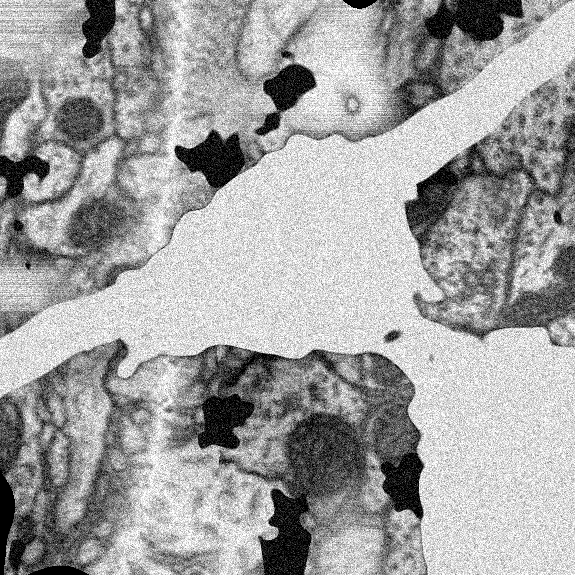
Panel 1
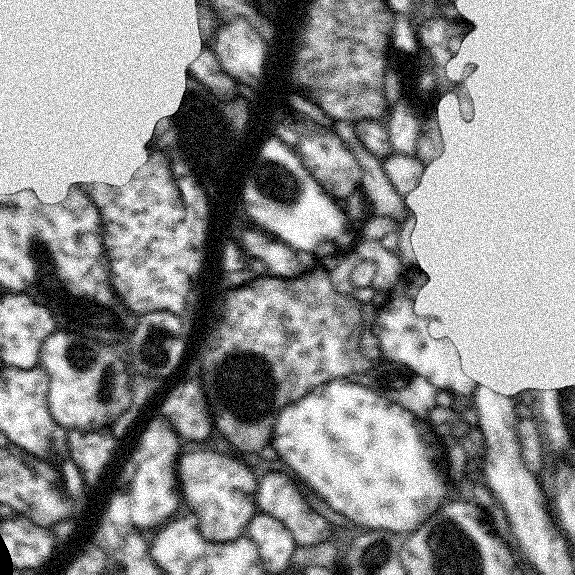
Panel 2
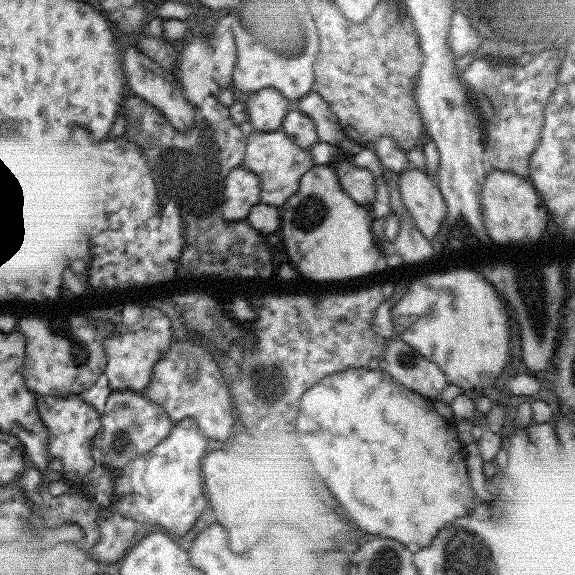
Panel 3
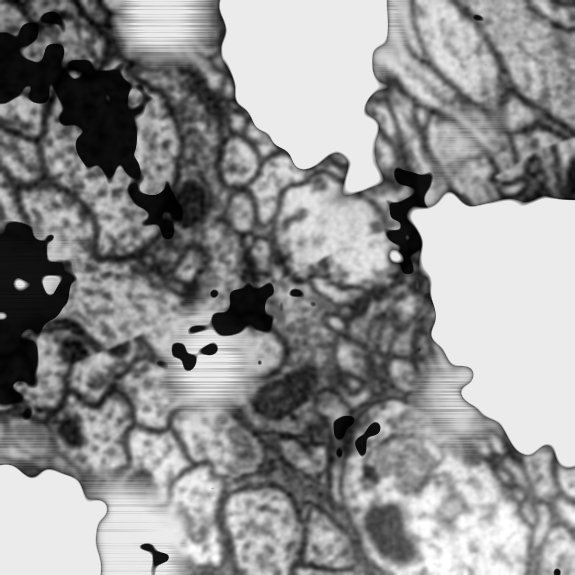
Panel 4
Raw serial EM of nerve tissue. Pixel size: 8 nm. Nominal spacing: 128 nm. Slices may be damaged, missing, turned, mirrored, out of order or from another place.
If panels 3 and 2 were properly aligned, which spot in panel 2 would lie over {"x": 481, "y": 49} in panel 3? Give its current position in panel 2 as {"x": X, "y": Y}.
{"x": 454, "y": 17}

